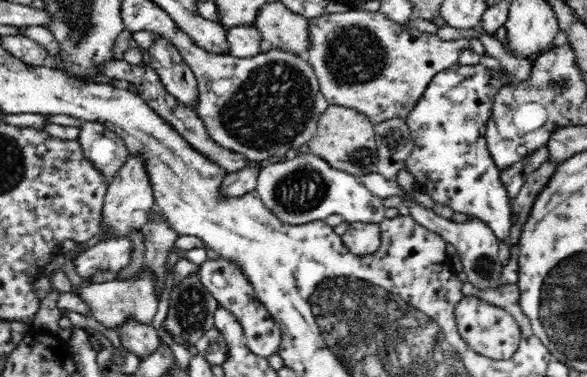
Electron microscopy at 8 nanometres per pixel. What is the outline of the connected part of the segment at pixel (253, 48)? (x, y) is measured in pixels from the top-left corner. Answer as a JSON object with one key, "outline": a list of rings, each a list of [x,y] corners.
{"outline":[[[239,26],[226,31],[229,55],[239,59],[252,58],[263,52],[263,40],[257,26]]]}

